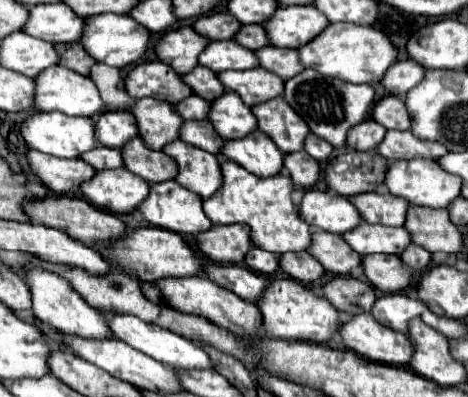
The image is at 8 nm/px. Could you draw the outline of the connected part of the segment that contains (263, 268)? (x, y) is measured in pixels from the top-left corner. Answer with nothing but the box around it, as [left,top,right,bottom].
[246,247,278,275]

